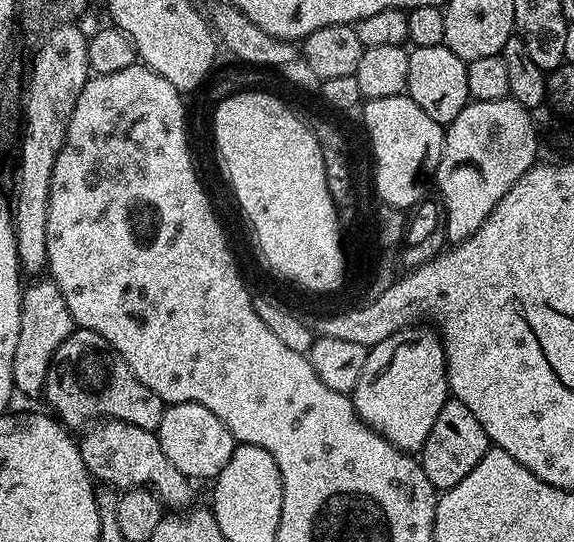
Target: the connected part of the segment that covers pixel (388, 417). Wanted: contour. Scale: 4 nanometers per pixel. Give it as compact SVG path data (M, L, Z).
M415 324L369 347L364 372L356 380L352 397L358 417L381 438L387 438L398 450L421 451L440 408L451 397L441 337L429 325Z

